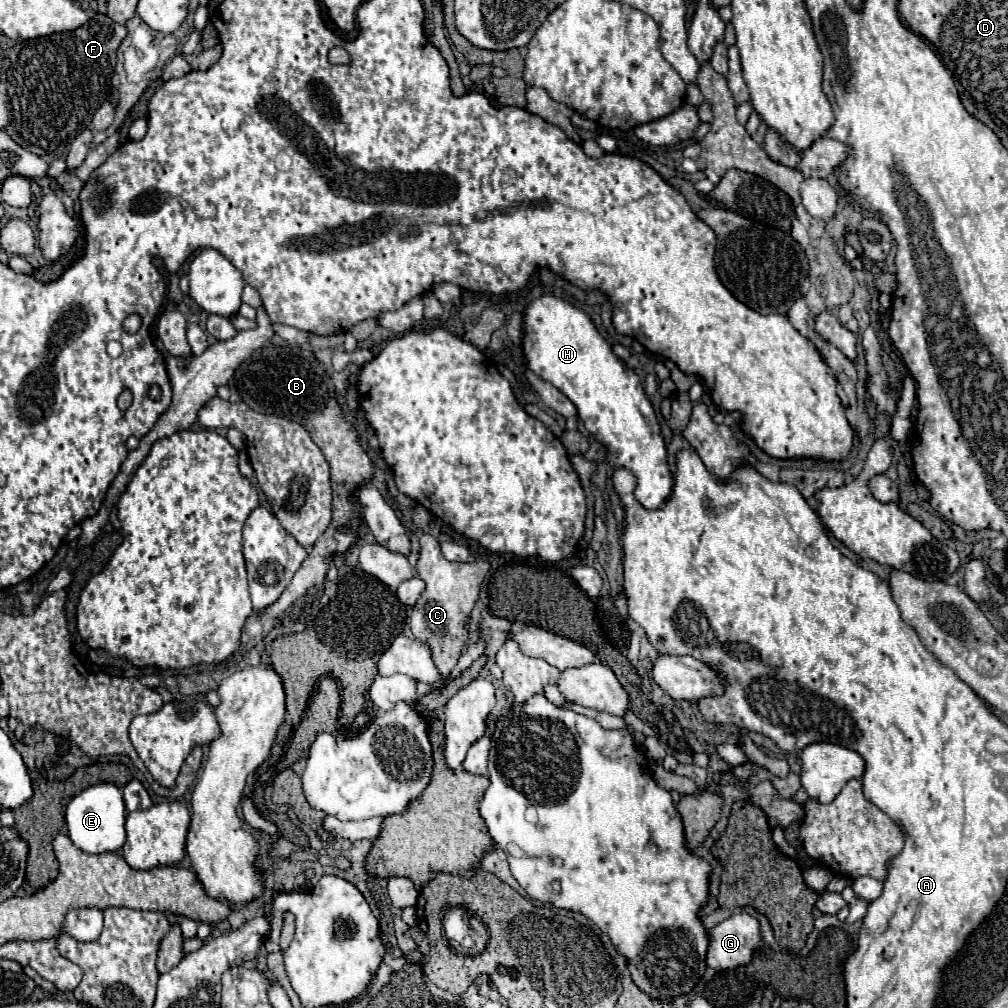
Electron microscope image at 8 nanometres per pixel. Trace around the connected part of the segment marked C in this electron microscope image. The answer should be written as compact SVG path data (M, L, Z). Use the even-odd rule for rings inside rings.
M424 533L420 537L420 559L416 563L416 571L418 571L418 577L426 583L426 589L412 609L410 629L416 639L430 645L432 659L444 675L450 673L450 669L456 665L460 657L460 649L468 637L464 623L476 605L480 587L488 569L490 565L486 561L452 563L442 555L440 543L432 535Z

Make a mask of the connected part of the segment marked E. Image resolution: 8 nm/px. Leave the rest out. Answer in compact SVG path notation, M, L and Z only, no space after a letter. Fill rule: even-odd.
M114 783L90 785L84 791L80 791L66 807L68 837L84 853L118 851L126 841L124 819L126 819L126 807L124 807L122 791Z

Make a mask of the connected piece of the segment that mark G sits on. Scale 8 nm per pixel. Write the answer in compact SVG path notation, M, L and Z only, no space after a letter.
M746 913L732 915L708 931L706 965L716 971L746 965L760 945L760 925Z

